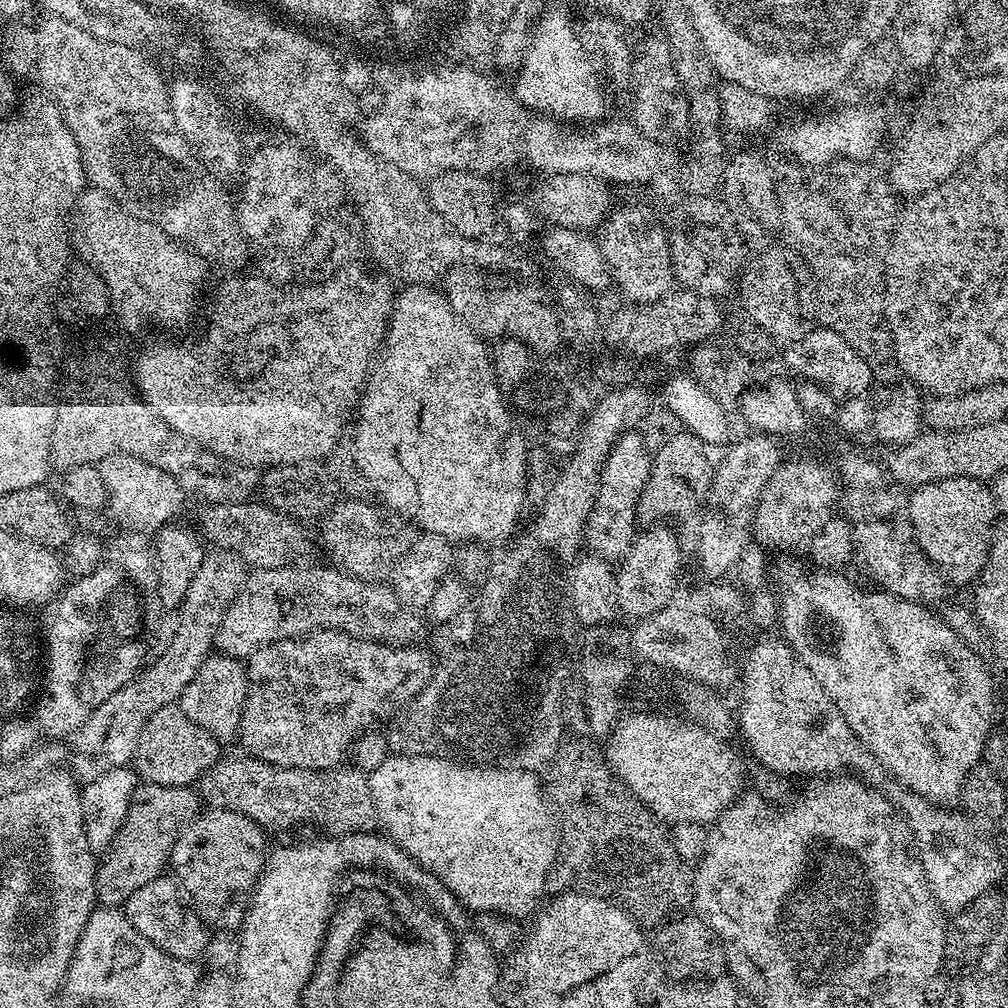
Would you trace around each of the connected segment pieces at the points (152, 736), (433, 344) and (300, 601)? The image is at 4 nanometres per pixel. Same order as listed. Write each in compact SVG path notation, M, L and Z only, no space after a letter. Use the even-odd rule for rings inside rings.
M179 703L167 704L146 722L146 730L142 730L142 738L138 738L138 750L134 757L134 768L141 781L158 786L195 785L204 772L214 766L221 758L221 741L215 740L198 722L190 722L181 710Z
M410 284L401 287L401 289L401 292L399 289L399 291L395 293L392 318L388 321L388 331L384 338L382 351L379 353L378 359L375 361L374 367L371 369L370 379L362 393L362 399L358 405L358 416L360 412L360 425L356 428L356 444L354 443L356 464L360 468L360 473L362 473L362 475L368 479L368 483L372 485L375 495L377 497L381 496L379 499L383 501L391 511L398 512L404 517L404 519L412 521L412 523L416 525L417 529L424 531L425 528L425 533L434 536L443 536L444 539L449 542L457 542L456 540L460 540L459 542L475 542L481 546L493 546L492 544L498 543L499 540L506 539L507 536L519 526L520 515L524 512L524 499L526 499L527 496L530 496L530 479L528 476L529 441L524 441L524 432L518 425L516 425L517 417L514 415L513 409L510 407L508 401L504 399L504 395L500 393L500 387L496 381L494 360L490 355L489 349L488 352L484 349L484 347L486 347L485 341L478 334L474 334L474 330L470 330L470 326L466 326L466 322L462 322L462 318L458 318L458 314L454 314L454 310L450 306L447 295L445 295L441 289L439 292L439 287L429 286L426 284Z
M293 566L291 568L258 568L255 569L245 579L244 585L240 587L240 593L237 594L236 600L226 610L226 614L220 623L220 629L216 635L215 647L219 649L225 656L232 656L235 660L241 662L247 661L248 657L254 655L258 650L262 650L266 646L270 646L274 642L282 642L283 640L296 640L299 636L308 636L312 632L345 632L359 640L373 640L376 644L390 644L397 648L407 648L416 646L421 643L420 639L424 636L424 624L426 620L417 609L412 608L406 602L402 602L402 598L396 593L395 587L389 586L387 583L378 580L363 580L357 576L351 576L348 572L341 572L335 566L327 566L328 568L304 568L308 566Z

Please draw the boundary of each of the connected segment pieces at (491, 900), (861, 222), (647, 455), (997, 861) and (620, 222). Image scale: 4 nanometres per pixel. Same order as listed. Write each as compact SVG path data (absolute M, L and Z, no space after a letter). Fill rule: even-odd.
M389 754L384 759L382 766L378 766L368 776L369 788L373 794L373 802L376 803L376 812L379 823L384 826L390 839L412 856L426 870L432 871L458 897L461 904L473 913L498 912L504 916L523 918L527 912L537 911L536 903L544 892L544 887L550 884L550 877L554 872L556 857L560 851L560 829L554 809L546 799L542 780L537 773L523 772L522 770L502 770L501 768L478 768L451 760L443 760L437 756L398 756Z
M835 160L833 164L825 164L822 168L787 163L775 169L776 193L782 214L780 230L787 247L804 259L804 265L812 273L819 327L834 330L838 338L846 338L862 362L870 366L870 374L877 385L899 385L902 373L884 309L886 258L898 219L898 196L889 177L885 173L883 176L872 162L862 160Z
M639 431L626 433L617 442L600 476L600 493L596 496L596 505L588 519L586 544L595 555L609 562L623 561L636 543L636 511L642 508L644 487L650 478L653 453L648 452L648 444L640 437ZM592 547L592 548L591 548Z
M899 786L887 789L886 795L899 808L900 815L903 816L908 828L912 831L912 838L916 842L920 861L926 870L926 878L930 882L930 890L945 913L955 914L961 908L968 908L975 900L982 898L997 887L996 883L1004 876L1004 860L996 853L999 852L997 845L984 839L975 826L969 822L967 816L952 808L939 808L938 805Z
M632 204L629 208L617 207L608 216L606 223L599 229L598 239L600 249L606 262L612 268L615 285L621 288L636 304L649 304L661 300L674 288L674 273L672 271L672 251L668 241L668 230L665 221L660 221L648 208L639 208Z

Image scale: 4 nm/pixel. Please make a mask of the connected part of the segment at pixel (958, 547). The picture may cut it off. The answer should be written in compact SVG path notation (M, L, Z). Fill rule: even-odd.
M950 478L915 489L908 497L908 505L910 522L920 549L940 569L945 580L953 585L971 585L979 580L980 572L988 561L988 545L998 520L991 487L970 478Z

